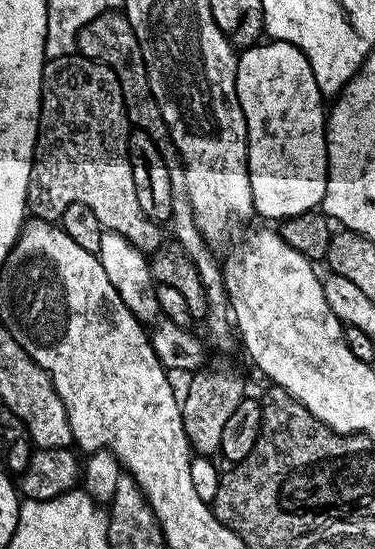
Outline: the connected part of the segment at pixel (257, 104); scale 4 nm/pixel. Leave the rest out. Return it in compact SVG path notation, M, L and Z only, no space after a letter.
M267 40L246 47L235 64L235 91L247 125L247 171L255 214L282 220L319 210L327 183L327 119L325 95L317 88L309 60L288 42Z

